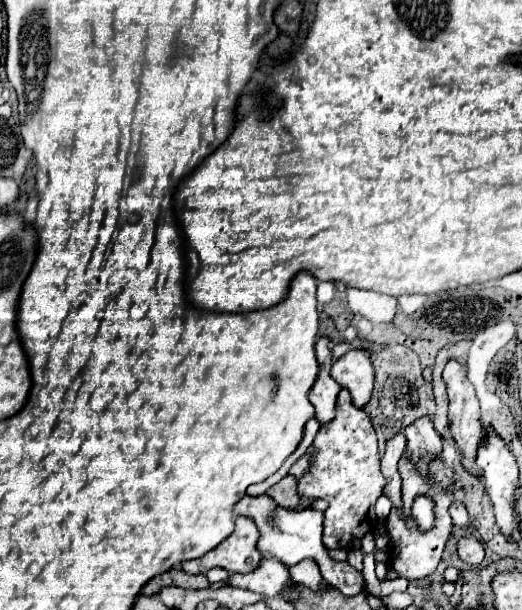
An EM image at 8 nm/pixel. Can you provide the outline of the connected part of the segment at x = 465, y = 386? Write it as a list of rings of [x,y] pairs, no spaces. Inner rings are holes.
[[[450,360],[444,368],[444,382],[448,386],[448,398],[450,398],[450,406],[448,406],[448,420],[450,420],[450,432],[454,442],[458,444],[458,448],[462,450],[462,466],[466,468],[468,474],[480,476],[480,470],[476,470],[476,452],[480,448],[480,444],[486,440],[486,426],[482,424],[482,414],[480,414],[480,404],[476,398],[476,390],[474,384],[468,380],[466,374],[466,366],[462,366],[458,360]]]

